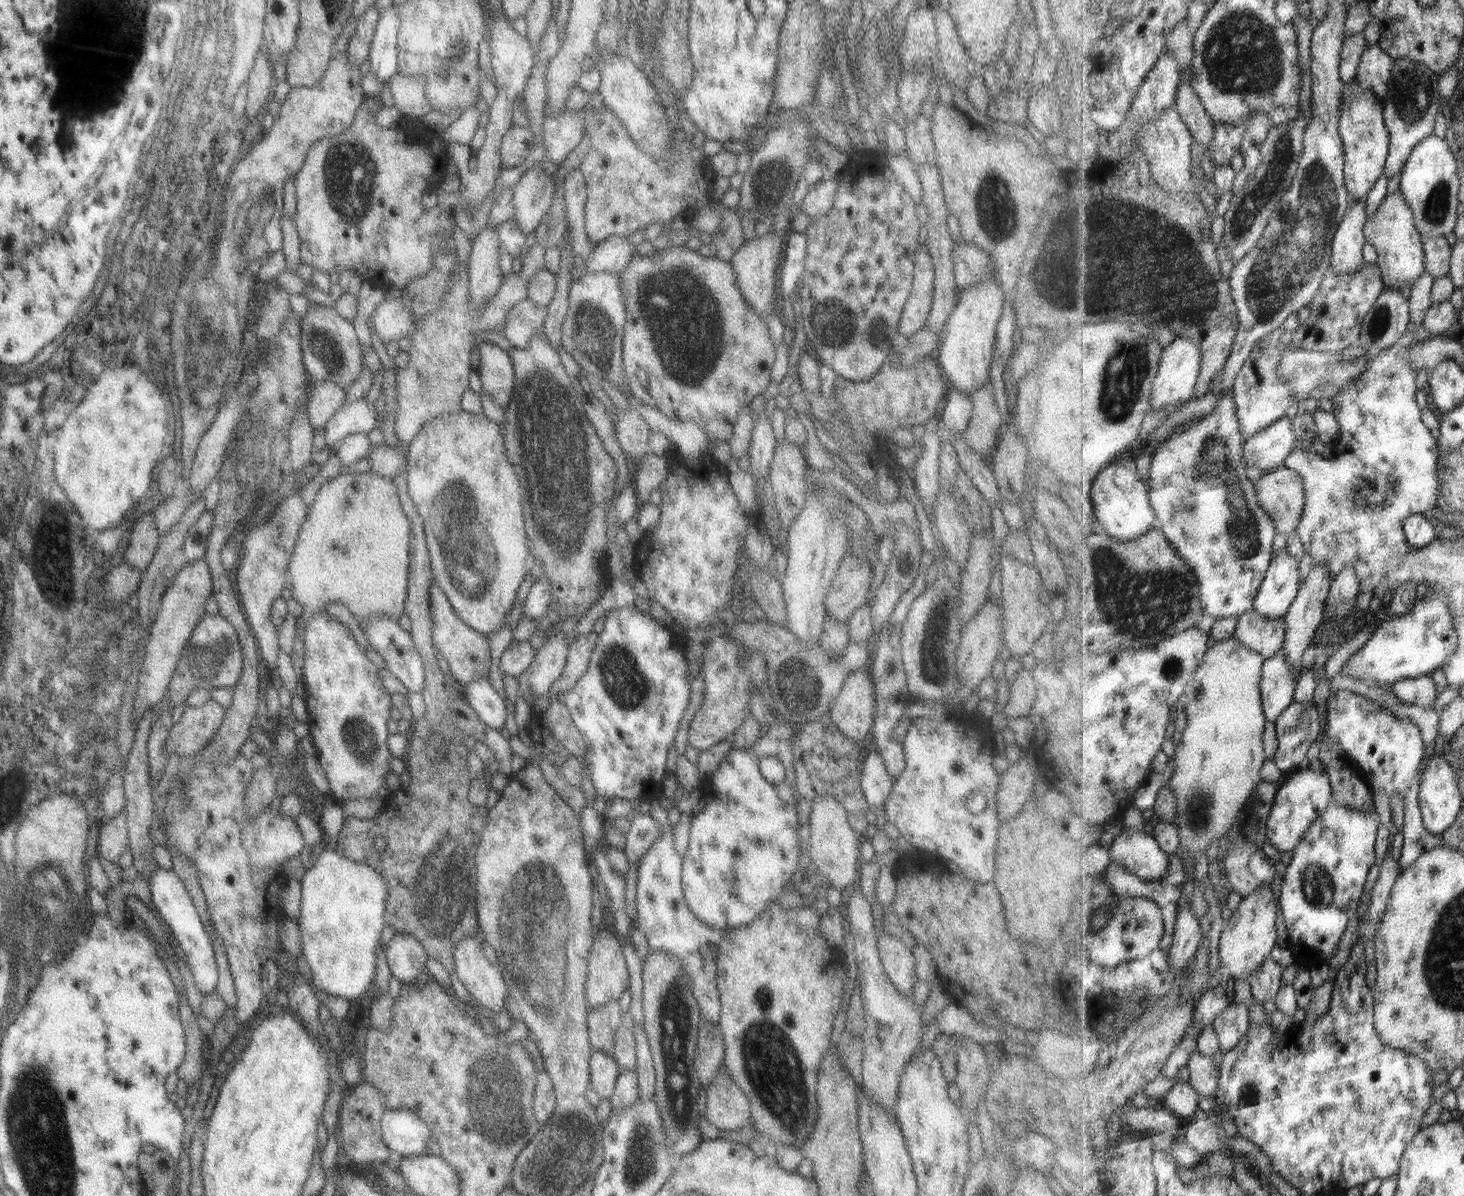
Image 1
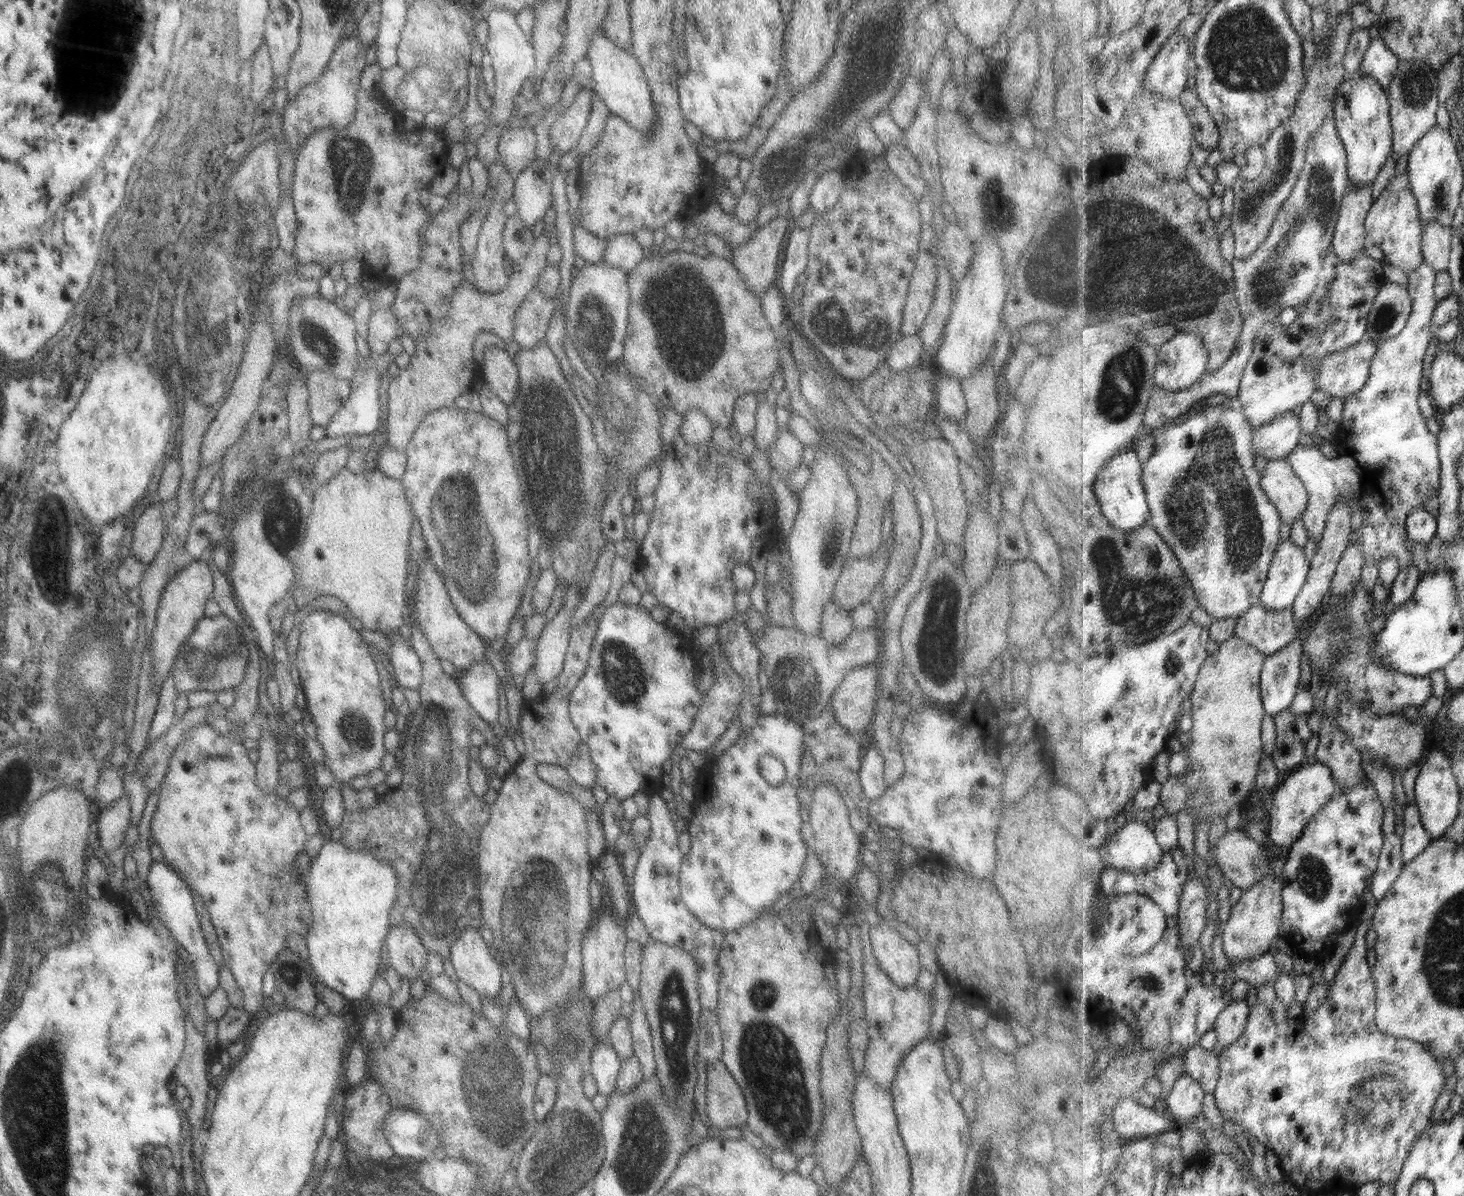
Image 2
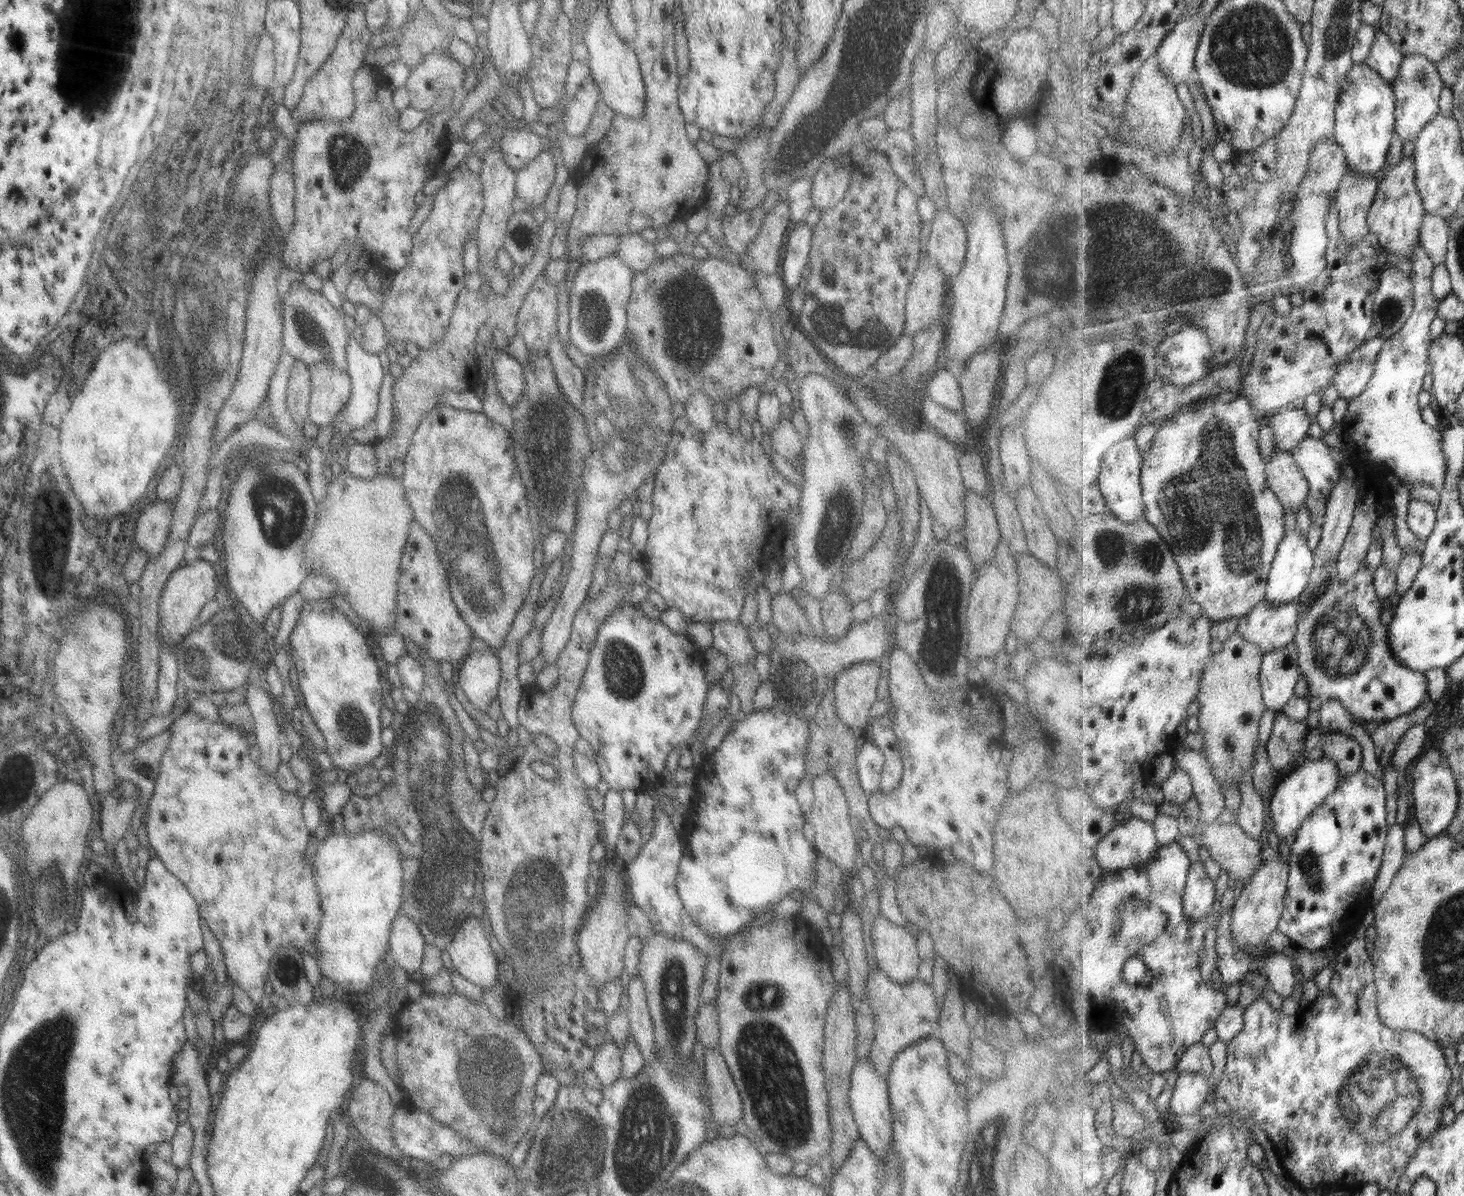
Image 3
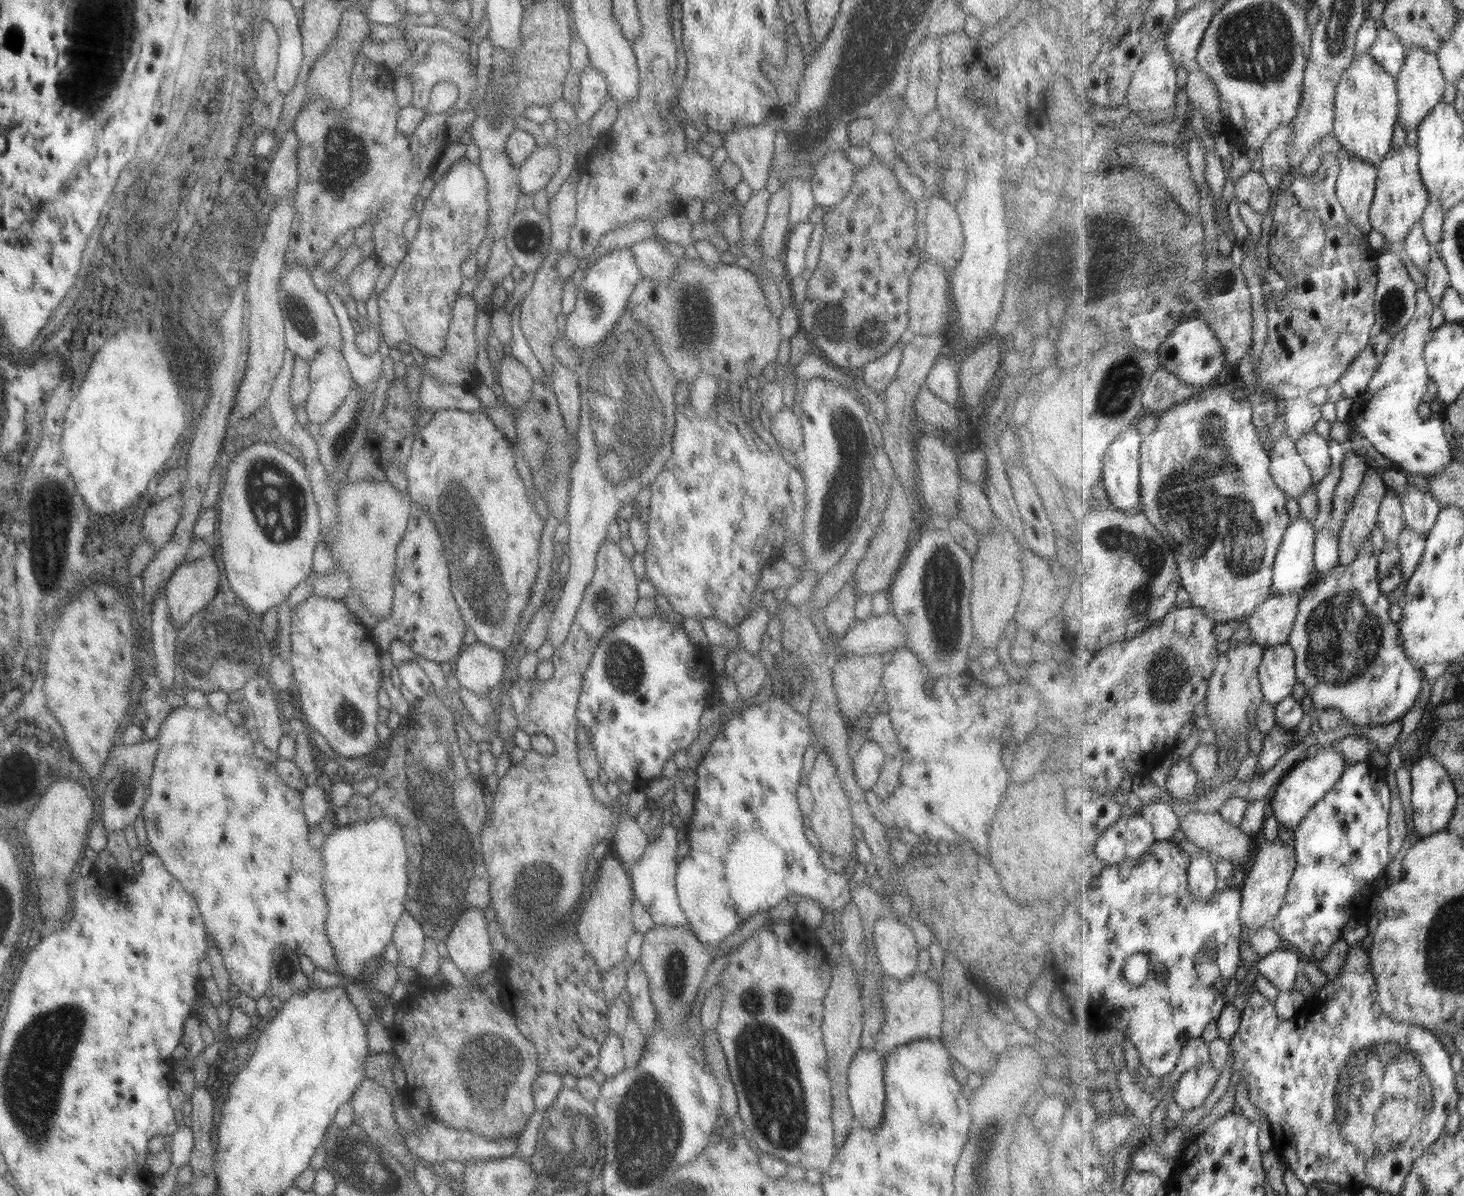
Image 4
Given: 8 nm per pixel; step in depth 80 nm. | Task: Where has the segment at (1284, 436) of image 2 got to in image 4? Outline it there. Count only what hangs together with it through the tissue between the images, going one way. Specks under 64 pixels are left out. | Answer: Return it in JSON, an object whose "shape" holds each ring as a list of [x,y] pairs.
{"shape":[[[1302,393],[1291,402],[1285,402],[1283,406],[1285,431],[1297,442],[1307,433],[1313,432],[1315,422],[1321,420],[1319,406],[1315,406],[1306,393]]]}

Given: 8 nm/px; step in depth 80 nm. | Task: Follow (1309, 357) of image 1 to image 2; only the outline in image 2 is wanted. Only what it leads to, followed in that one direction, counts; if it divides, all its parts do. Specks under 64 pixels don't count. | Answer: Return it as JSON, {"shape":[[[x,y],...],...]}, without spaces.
{"shape":[[[1369,339],[1328,354],[1319,366],[1317,389],[1333,398],[1343,399],[1359,392],[1371,376],[1371,364],[1377,349],[1378,344]]]}

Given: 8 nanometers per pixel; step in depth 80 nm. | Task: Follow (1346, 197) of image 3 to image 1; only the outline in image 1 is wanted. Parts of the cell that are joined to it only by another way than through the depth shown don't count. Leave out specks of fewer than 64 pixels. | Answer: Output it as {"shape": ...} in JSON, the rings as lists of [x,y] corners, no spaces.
{"shape":[[[1365,198],[1353,200],[1332,244],[1330,264],[1340,274],[1357,272],[1366,263],[1363,258],[1363,248],[1367,244],[1364,234],[1367,222]]]}

